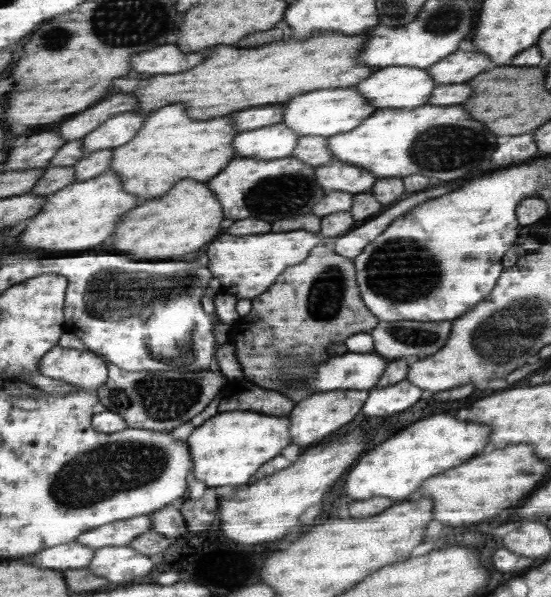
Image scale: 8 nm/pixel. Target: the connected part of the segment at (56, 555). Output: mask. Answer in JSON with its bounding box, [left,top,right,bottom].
[33,540,95,570]

